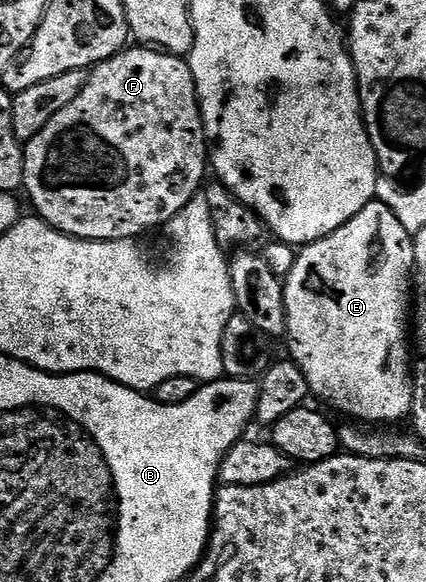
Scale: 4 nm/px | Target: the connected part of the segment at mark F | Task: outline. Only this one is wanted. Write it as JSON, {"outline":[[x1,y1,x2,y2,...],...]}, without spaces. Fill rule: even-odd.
{"outline":[[141,44,123,48,119,54,113,54,107,62,99,62,89,71,84,92,68,104,68,108,60,108,52,120,37,136,24,146,24,183,25,193,30,193,30,202,35,206,37,217,46,221,55,230,68,234,71,238,83,238,85,242,124,242,137,239,137,234,150,230,153,226,161,227,170,222,176,212,188,204,195,194,203,189,208,175,208,143,206,129,202,123,202,109,198,103,196,84,192,76,192,68,185,57,176,54,167,54,165,50,151,48]]}

